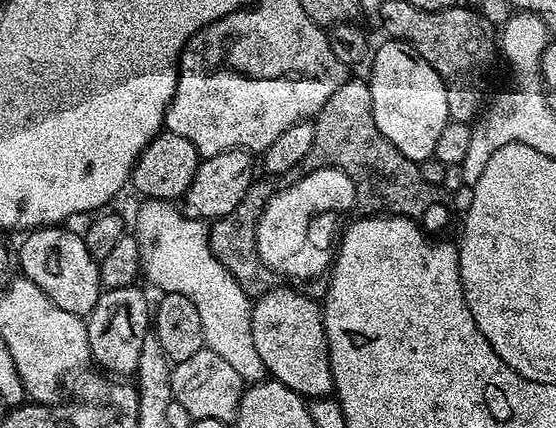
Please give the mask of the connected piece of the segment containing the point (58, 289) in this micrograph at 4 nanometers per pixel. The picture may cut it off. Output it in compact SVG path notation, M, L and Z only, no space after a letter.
M43 227L27 232L18 253L16 249L16 265L22 268L19 269L21 276L40 287L56 307L85 319L104 292L98 270L100 261L88 251L86 238L81 232L73 233L66 228L70 227Z

